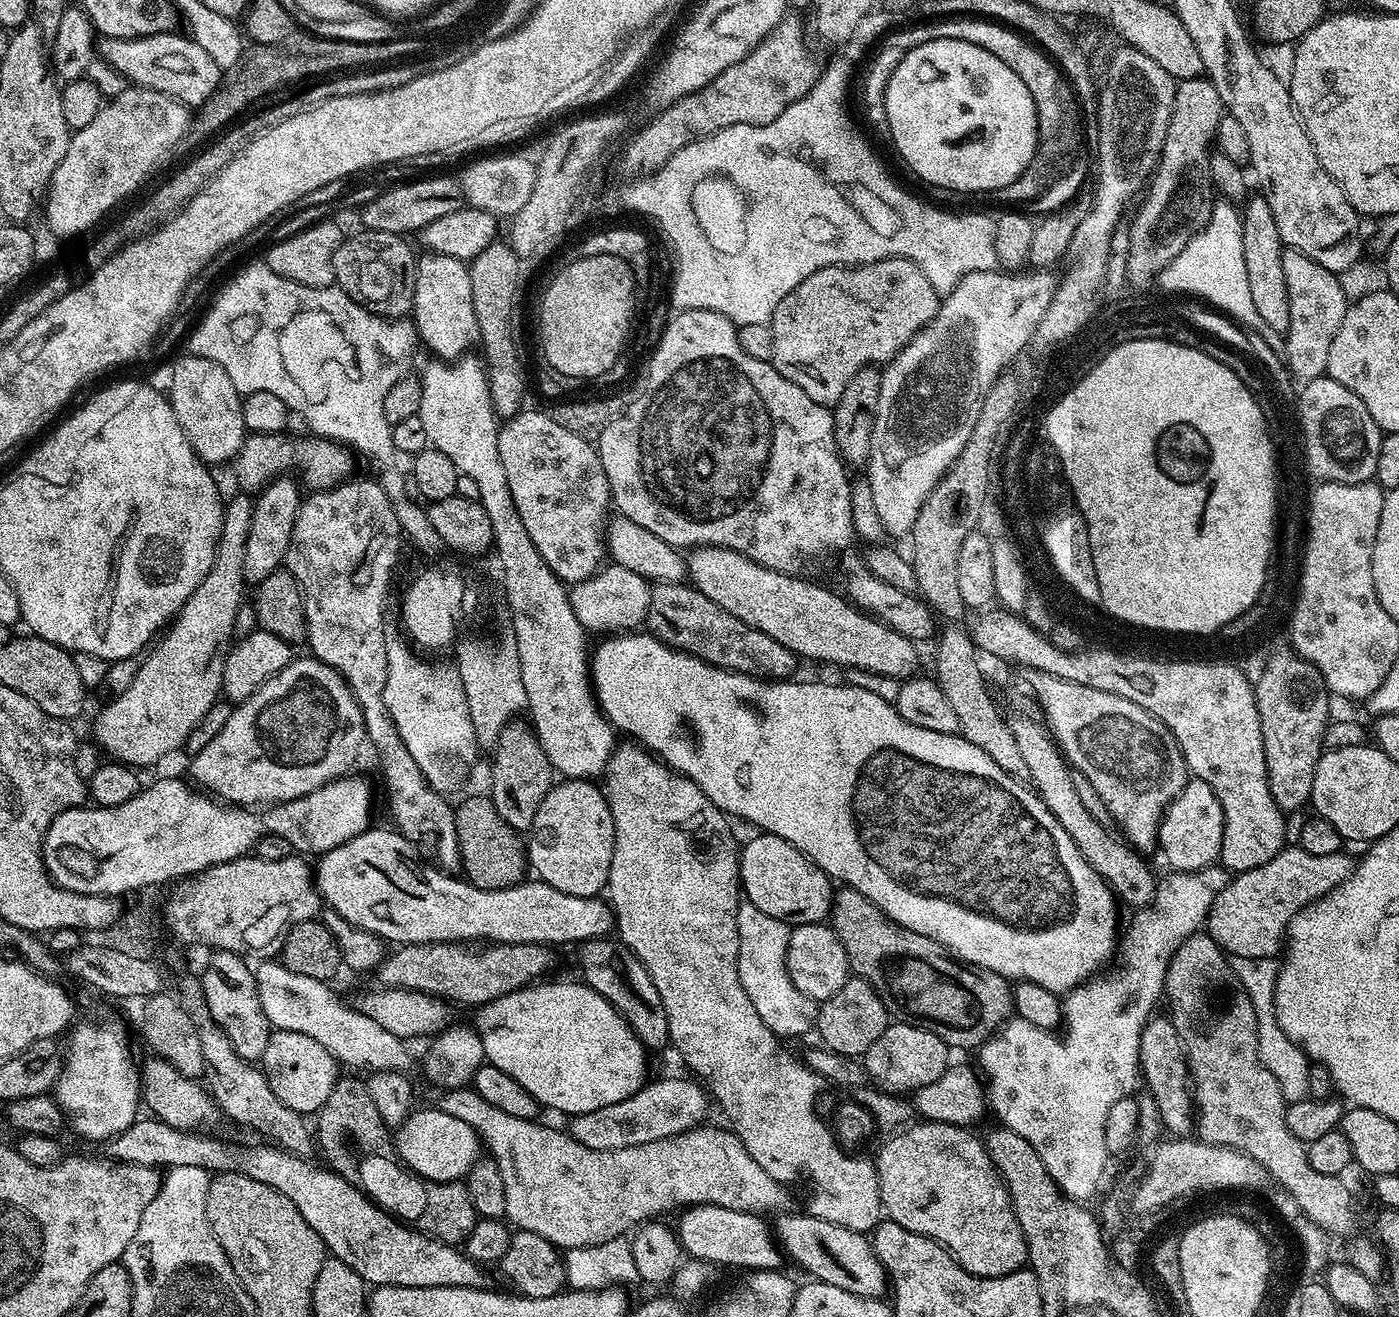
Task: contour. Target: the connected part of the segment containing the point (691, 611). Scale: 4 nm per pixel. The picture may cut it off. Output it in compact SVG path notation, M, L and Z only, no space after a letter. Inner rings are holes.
M691 583L656 584L652 589L651 604L652 611L646 626L651 635L659 637L664 644L682 652L689 652L692 656L702 658L707 664L712 664L715 668L724 668L727 672L743 672L746 676L755 676L773 682L784 682L795 677L792 675L796 672L798 658L789 648L782 646L782 642L774 642L770 634L762 634L762 630L754 626L746 626L746 622L722 610L722 606L710 602L710 598L706 598L706 594L693 588Z

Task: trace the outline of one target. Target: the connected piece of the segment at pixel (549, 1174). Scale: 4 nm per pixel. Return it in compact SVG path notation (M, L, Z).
M475 1087L450 1088L439 1093L438 1107L454 1118L462 1118L477 1133L496 1161L506 1186L505 1215L521 1232L533 1232L561 1250L578 1246L594 1246L616 1236L624 1236L627 1228L643 1222L647 1216L660 1216L663 1212L675 1213L693 1204L726 1206L726 1210L743 1212L761 1211L764 1204L764 1184L769 1178L750 1158L746 1146L735 1132L724 1128L701 1126L692 1128L658 1142L646 1142L642 1146L626 1146L622 1150L590 1150L573 1140L567 1131L547 1128L536 1120L510 1118L510 1114L490 1106L486 1098L476 1093Z

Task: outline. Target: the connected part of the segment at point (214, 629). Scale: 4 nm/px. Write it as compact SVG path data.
M239 495L225 503L220 542L206 578L202 578L194 594L190 594L190 598L180 607L180 611L176 613L167 631L159 637L155 647L141 659L138 675L134 678L134 682L130 682L130 690L126 690L120 696L112 696L109 704L97 714L96 721L92 724L92 732L96 735L95 743L107 755L109 752L112 755L109 757L113 761L143 770L151 764L158 763L163 756L168 756L171 752L179 753L184 743L188 741L190 730L194 730L194 726L198 726L198 722L206 718L206 710L210 710L210 706L218 703L224 682L224 658L228 655L234 640L232 635L234 618L238 614L240 605L246 600L244 563L254 500L251 495Z

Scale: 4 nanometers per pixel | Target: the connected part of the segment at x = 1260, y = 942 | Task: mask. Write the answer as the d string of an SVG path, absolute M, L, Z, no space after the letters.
M1286 846L1270 862L1254 870L1233 875L1214 898L1208 912L1206 931L1229 957L1266 958L1281 955L1288 935L1288 923L1307 904L1320 900L1343 880L1352 877L1354 860L1341 850L1334 854L1310 854L1299 846Z

